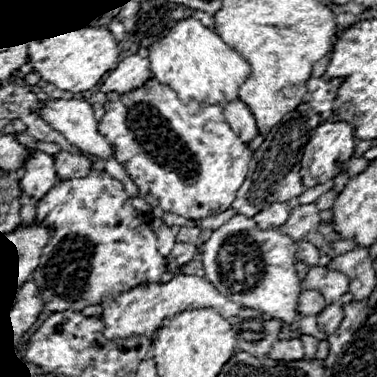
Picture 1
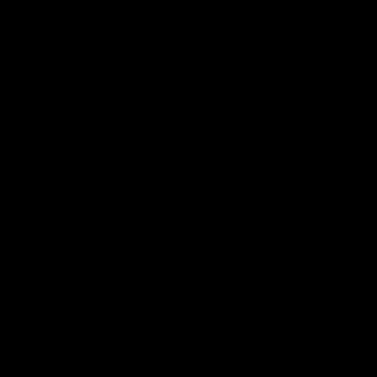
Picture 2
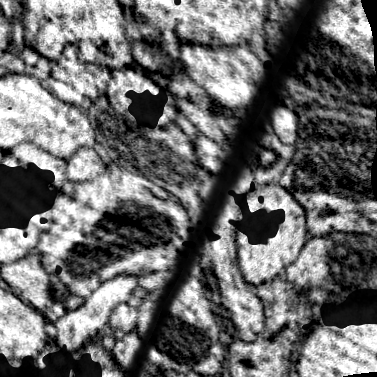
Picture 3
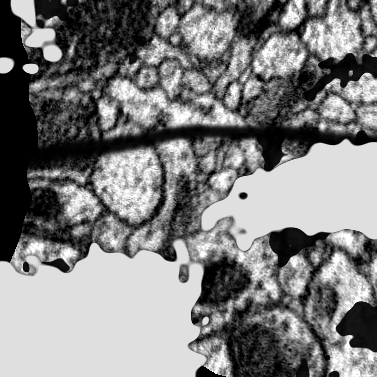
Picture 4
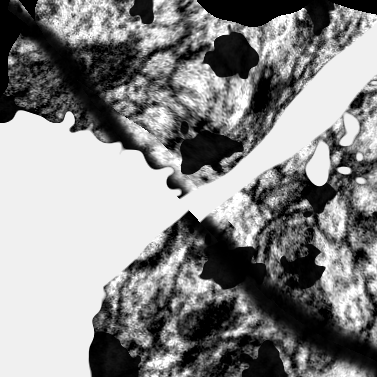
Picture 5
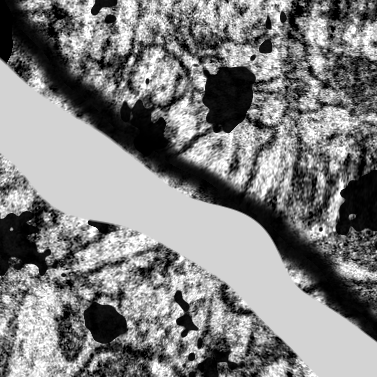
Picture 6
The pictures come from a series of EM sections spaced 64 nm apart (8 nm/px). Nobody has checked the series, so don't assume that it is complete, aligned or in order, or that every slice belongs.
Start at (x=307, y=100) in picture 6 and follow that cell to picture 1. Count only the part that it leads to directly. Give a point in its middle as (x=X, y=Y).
(x=310, y=303)

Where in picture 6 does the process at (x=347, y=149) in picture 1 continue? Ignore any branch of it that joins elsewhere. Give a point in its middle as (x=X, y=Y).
(x=154, y=71)

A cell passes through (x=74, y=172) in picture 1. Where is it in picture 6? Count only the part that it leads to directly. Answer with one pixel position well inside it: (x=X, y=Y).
(x=110, y=279)

